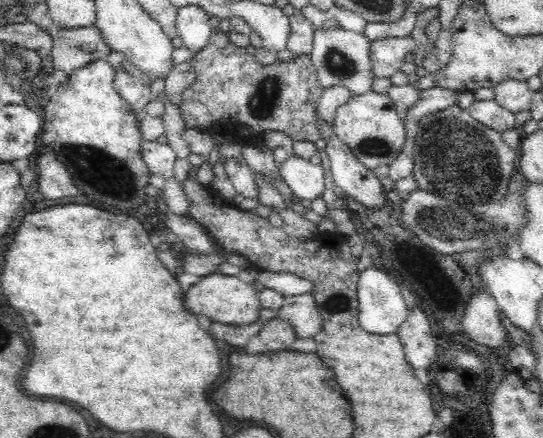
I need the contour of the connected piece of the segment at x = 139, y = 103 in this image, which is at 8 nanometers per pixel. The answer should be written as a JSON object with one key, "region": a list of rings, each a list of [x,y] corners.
{"region":[[[119,68],[112,86],[116,89],[117,94],[132,108],[137,117],[145,114],[147,103],[153,99],[150,89],[145,84],[141,84],[137,78],[129,76],[125,69]]]}

